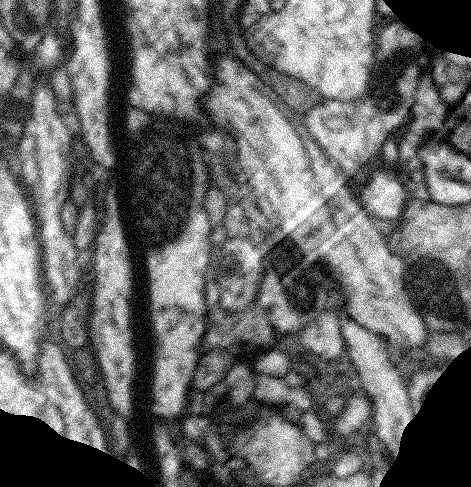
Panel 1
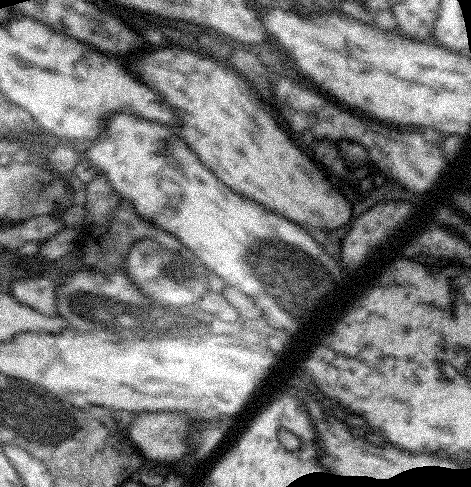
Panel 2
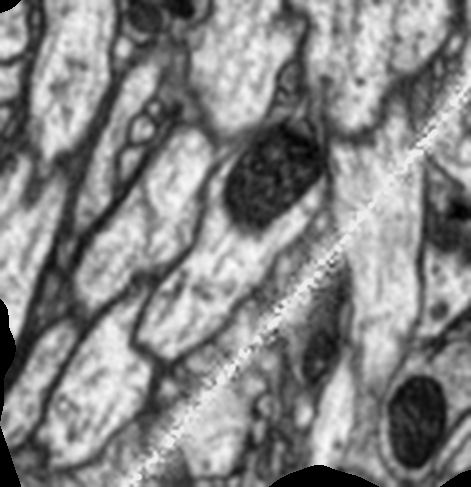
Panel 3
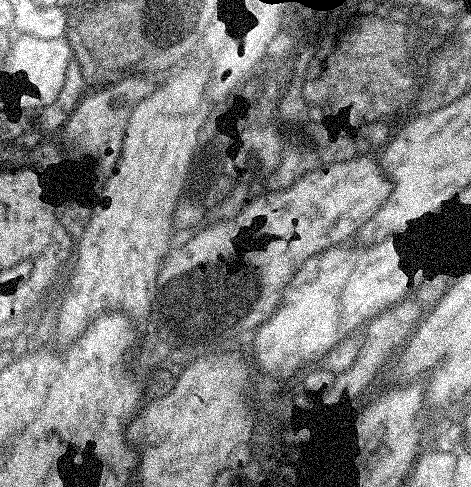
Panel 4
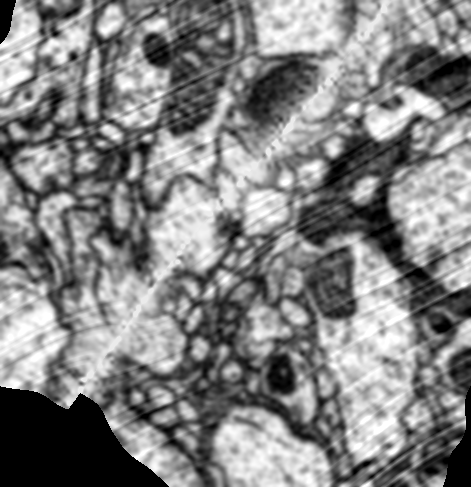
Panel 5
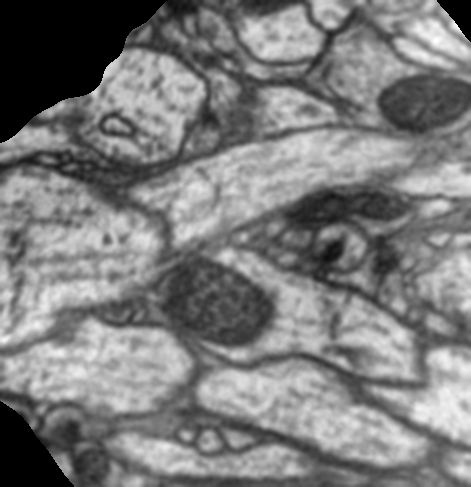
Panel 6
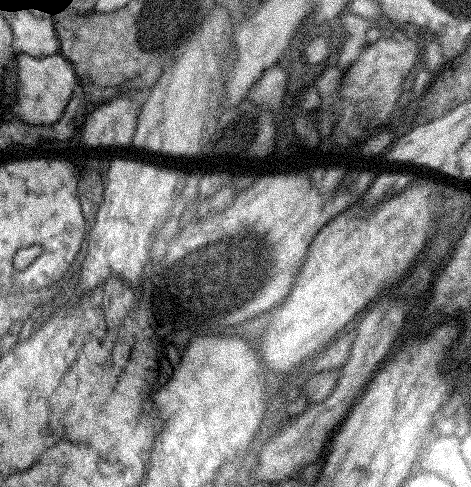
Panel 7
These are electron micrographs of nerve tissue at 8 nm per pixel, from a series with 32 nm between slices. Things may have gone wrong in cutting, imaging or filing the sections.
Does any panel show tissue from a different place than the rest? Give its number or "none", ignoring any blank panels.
5

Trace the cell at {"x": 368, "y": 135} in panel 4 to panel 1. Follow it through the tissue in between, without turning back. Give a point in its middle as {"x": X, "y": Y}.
{"x": 195, "y": 426}

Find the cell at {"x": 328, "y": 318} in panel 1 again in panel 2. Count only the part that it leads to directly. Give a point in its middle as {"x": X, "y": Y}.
{"x": 36, "y": 292}

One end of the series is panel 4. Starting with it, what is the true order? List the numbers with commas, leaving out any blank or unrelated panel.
4, 3, 6, 7, 2, 1

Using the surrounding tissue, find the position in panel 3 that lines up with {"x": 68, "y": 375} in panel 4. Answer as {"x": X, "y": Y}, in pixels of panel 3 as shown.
{"x": 381, "y": 56}

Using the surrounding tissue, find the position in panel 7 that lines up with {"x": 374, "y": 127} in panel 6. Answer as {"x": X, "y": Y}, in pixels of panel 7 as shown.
{"x": 162, "y": 72}

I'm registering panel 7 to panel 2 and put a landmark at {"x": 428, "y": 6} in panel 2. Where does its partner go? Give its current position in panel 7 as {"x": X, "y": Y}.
{"x": 452, "y": 471}

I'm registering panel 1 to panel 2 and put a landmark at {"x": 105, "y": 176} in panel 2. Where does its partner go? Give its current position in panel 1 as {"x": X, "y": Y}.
{"x": 188, "y": 381}

